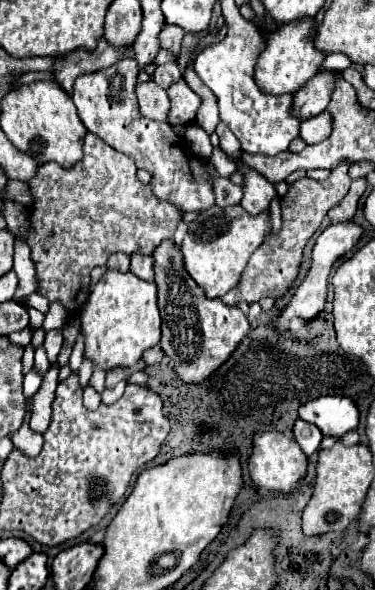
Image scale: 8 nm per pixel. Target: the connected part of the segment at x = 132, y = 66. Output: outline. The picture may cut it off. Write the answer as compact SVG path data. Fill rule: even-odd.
M124 56L98 74L84 74L74 82L72 102L88 132L102 138L114 150L130 156L136 168L152 172L154 194L162 200L178 204L184 212L208 210L214 204L214 192L206 166L188 150L186 140L172 130L168 122L154 122L140 114L134 86L138 82L138 64L132 56Z

